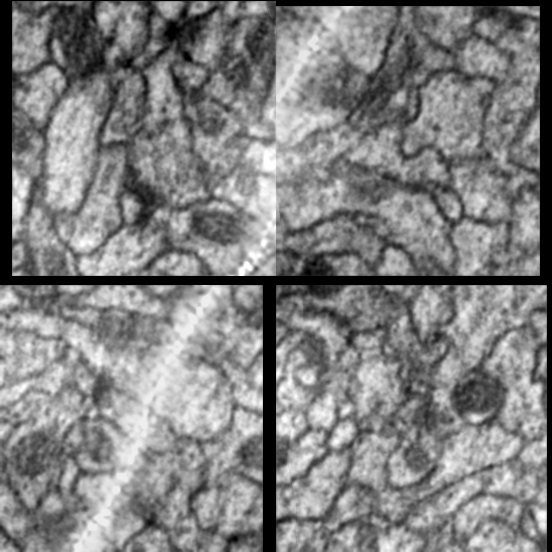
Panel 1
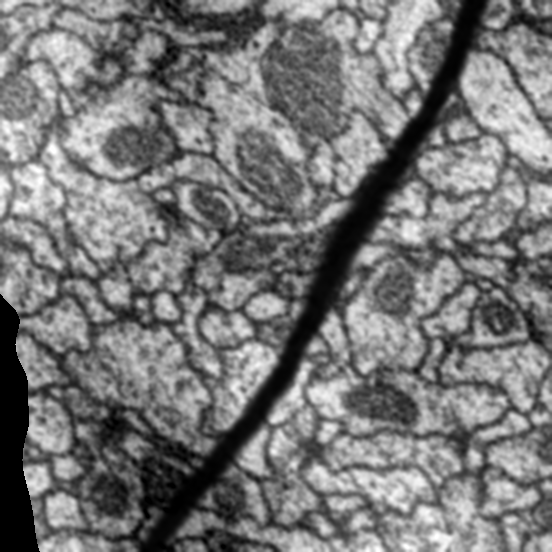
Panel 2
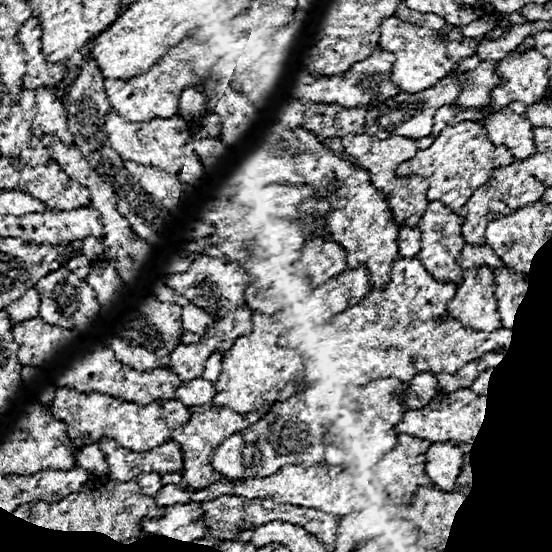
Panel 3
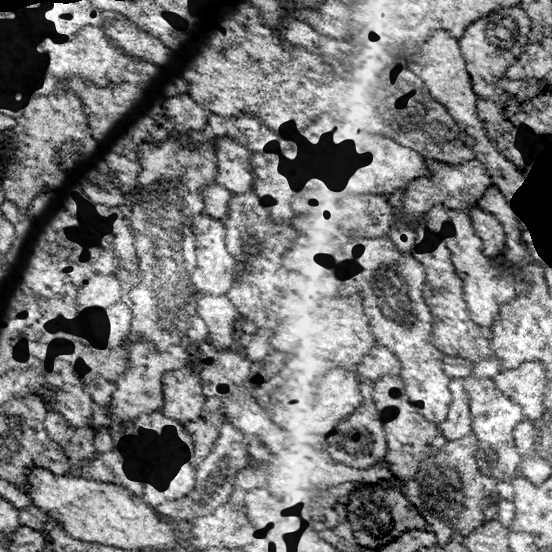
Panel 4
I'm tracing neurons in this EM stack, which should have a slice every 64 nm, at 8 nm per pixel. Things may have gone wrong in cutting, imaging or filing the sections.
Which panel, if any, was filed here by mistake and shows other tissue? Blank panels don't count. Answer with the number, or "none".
none

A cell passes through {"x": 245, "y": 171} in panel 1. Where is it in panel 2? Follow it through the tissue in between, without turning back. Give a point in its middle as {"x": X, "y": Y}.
{"x": 351, "y": 171}

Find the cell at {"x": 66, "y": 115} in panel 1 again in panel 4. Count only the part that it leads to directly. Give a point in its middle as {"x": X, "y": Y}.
{"x": 100, "y": 512}

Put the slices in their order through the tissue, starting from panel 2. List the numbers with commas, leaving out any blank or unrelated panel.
2, 4, 3, 1

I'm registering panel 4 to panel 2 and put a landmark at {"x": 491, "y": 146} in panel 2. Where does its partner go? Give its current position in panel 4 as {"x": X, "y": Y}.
{"x": 151, "y": 497}

